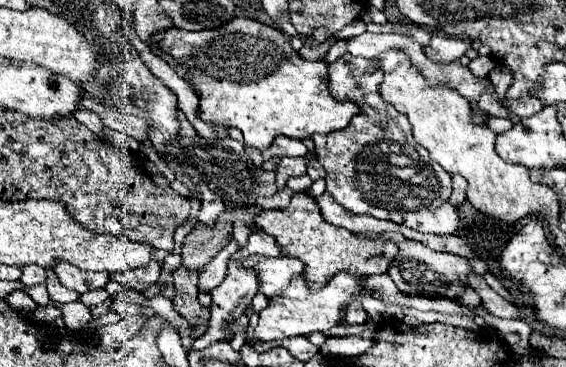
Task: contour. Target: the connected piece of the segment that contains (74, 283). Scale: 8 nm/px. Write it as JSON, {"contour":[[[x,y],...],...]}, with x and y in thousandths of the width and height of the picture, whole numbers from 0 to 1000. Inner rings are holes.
{"contour":[[[118,711],[101,717],[94,728],[94,738],[101,744],[104,766],[115,782],[122,782],[136,798],[150,798],[150,793],[161,793],[161,787],[178,787],[193,766],[193,744],[186,744],[186,738],[171,738],[171,744],[168,738],[143,738],[143,733],[122,722]]]}

